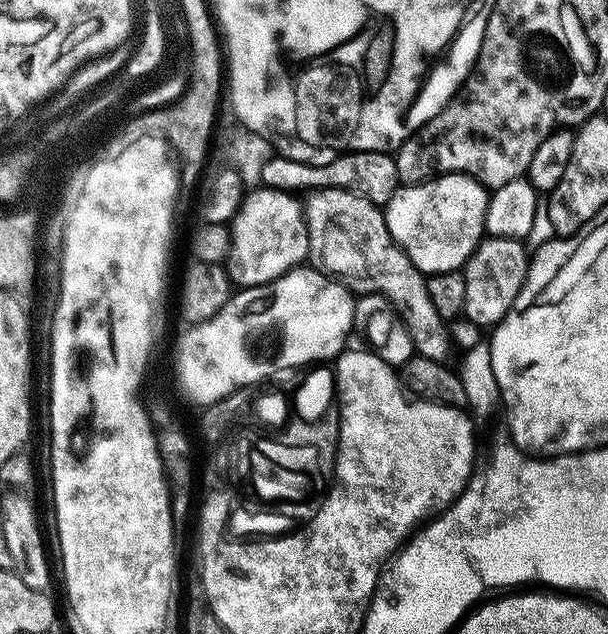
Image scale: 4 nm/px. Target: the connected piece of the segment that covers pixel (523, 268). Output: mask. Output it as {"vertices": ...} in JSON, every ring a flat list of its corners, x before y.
{"vertices":[[487,237,479,242,473,255,463,268,465,279,464,318,480,328,494,327,503,320,513,299,520,293,524,279,527,278,529,253,518,238]]}

